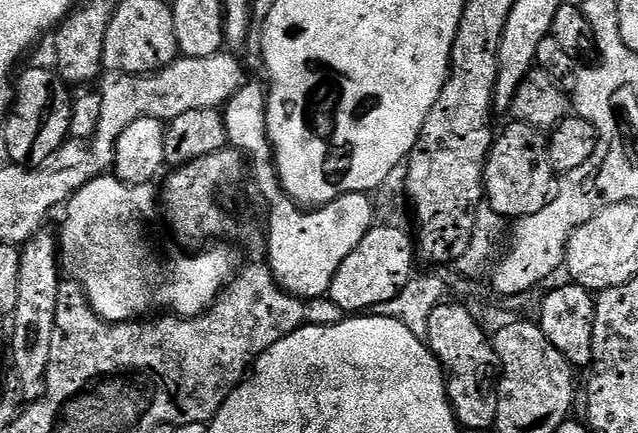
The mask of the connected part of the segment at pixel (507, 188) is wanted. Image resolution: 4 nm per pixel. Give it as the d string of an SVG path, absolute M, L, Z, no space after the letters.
M510 122L506 129L497 133L494 145L486 159L482 175L484 200L496 214L515 222L526 215L537 214L552 202L558 193L559 173L550 165L548 140L539 129Z

